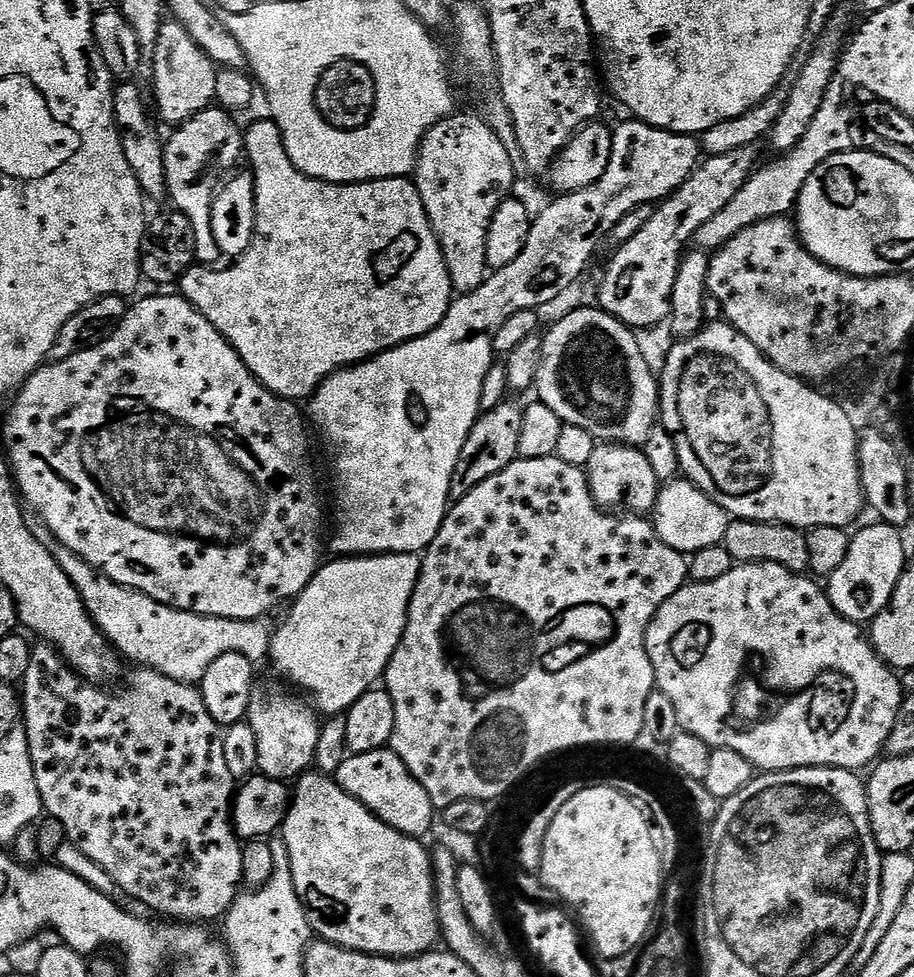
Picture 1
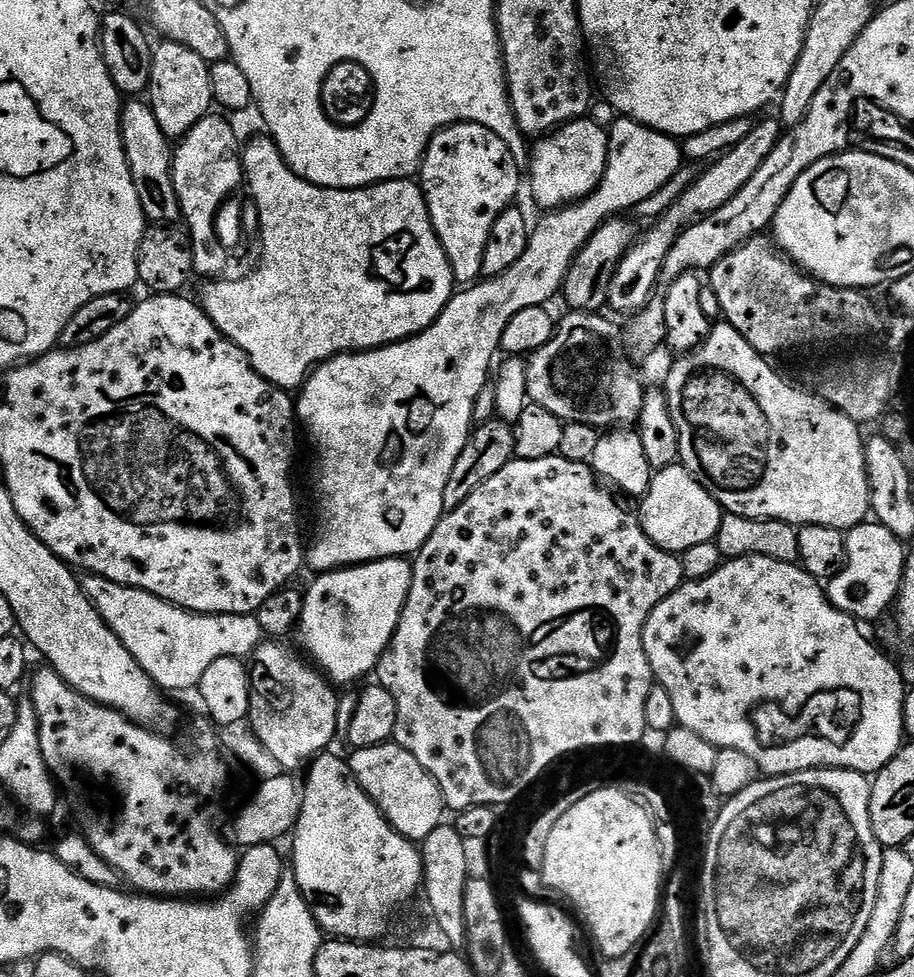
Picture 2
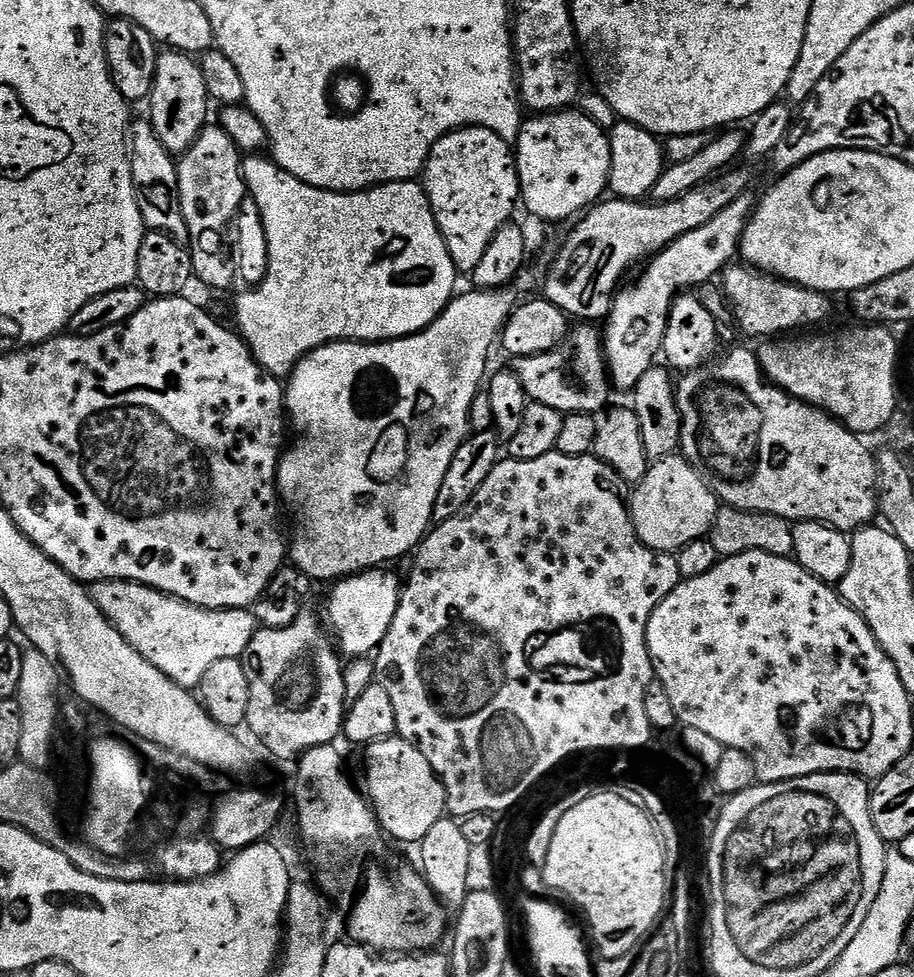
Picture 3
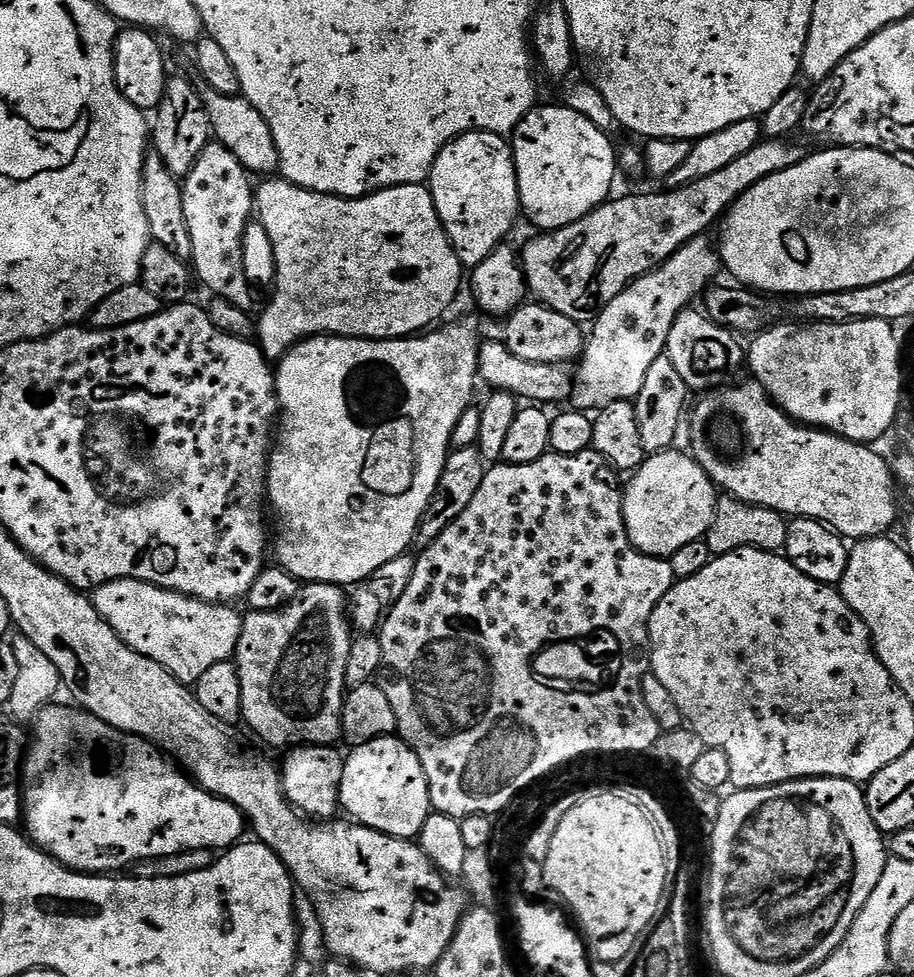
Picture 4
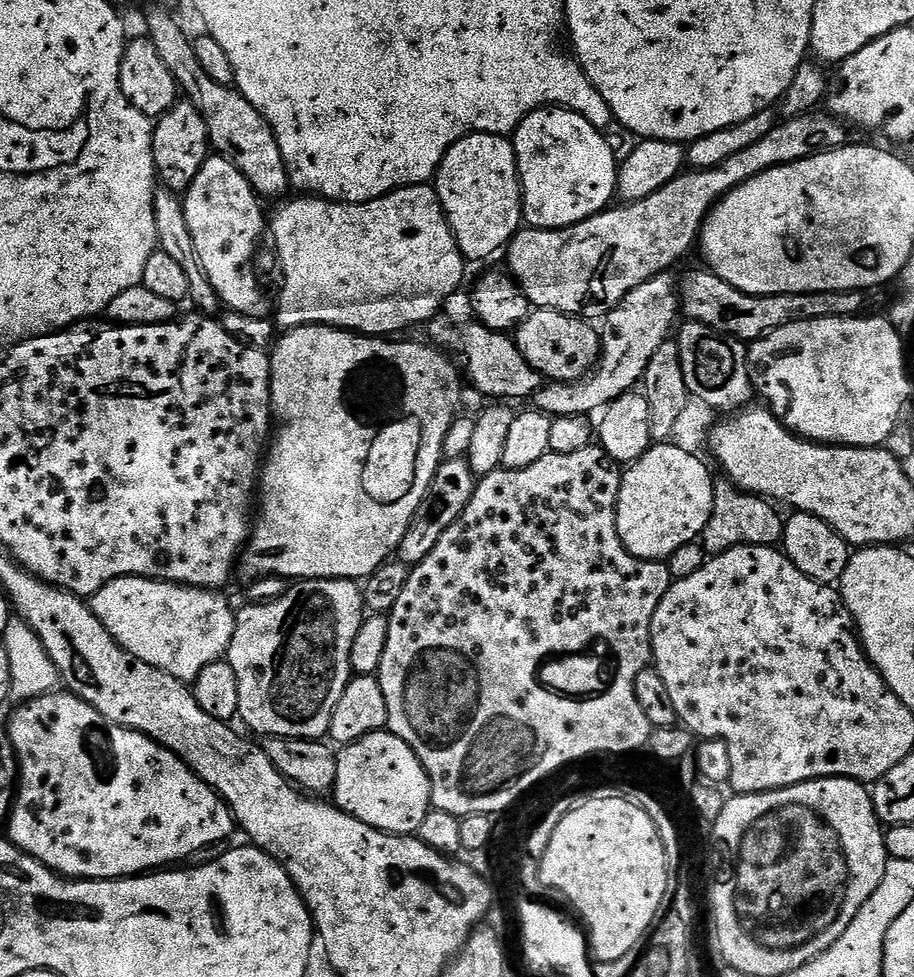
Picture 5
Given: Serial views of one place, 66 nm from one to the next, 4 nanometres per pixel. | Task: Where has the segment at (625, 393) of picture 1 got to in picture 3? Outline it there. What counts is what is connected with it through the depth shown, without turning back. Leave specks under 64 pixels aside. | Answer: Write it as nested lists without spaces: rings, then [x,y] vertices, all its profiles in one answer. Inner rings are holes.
[[[577,323],[564,337],[563,344],[554,350],[537,356],[518,356],[511,363],[511,371],[515,372],[522,382],[529,401],[542,406],[554,406],[554,410],[565,414],[600,414],[609,407],[608,362],[604,358],[604,338],[601,329],[595,323]]]

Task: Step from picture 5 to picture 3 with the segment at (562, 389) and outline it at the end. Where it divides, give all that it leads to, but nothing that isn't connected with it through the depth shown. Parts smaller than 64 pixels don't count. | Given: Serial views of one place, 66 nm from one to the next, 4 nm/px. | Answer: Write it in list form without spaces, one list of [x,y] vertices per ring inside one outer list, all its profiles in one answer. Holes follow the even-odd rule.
[[[748,194],[739,196],[730,202],[730,206],[710,218],[706,226],[698,226],[698,230],[690,230],[682,234],[682,238],[667,244],[647,261],[648,273],[633,288],[625,287],[615,297],[602,328],[604,358],[615,387],[617,384],[627,390],[635,389],[638,378],[657,363],[664,346],[668,315],[677,296],[696,290],[699,284],[710,283],[715,276],[717,279],[735,261],[732,259],[737,259],[744,228],[750,223],[748,215],[754,212],[754,200],[752,202],[750,197]]]

